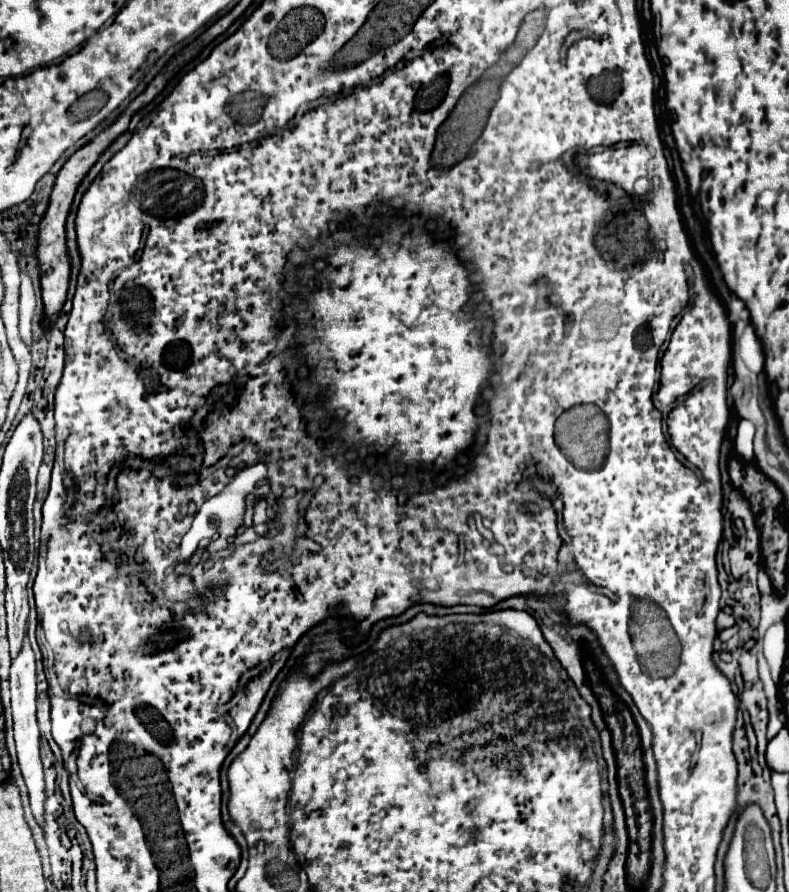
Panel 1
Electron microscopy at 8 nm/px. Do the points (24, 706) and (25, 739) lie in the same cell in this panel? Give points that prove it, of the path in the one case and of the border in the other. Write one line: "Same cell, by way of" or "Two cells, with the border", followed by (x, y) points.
Same cell, by way of (24, 723)

